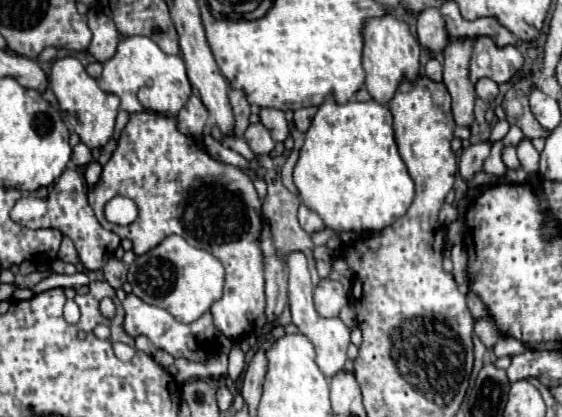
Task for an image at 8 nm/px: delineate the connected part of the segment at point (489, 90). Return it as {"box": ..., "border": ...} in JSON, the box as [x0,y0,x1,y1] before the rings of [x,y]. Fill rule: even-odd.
{"box":[476,78,498,102],"border":[[[482,78],[476,82],[476,94],[486,100],[486,102],[492,102],[496,96],[498,96],[498,84],[492,82],[490,78]]]}

